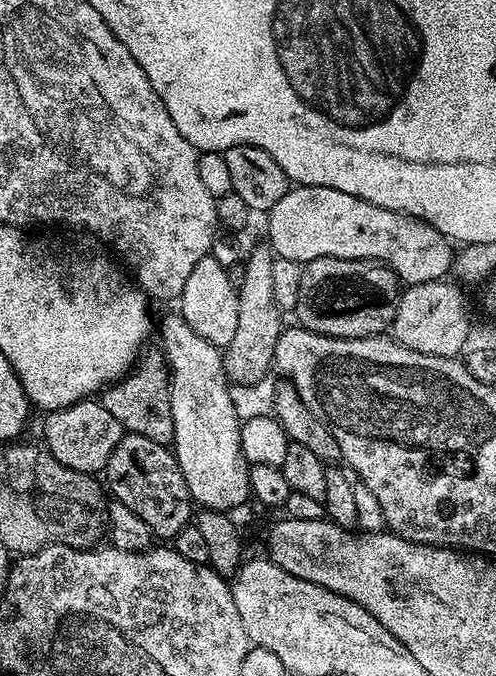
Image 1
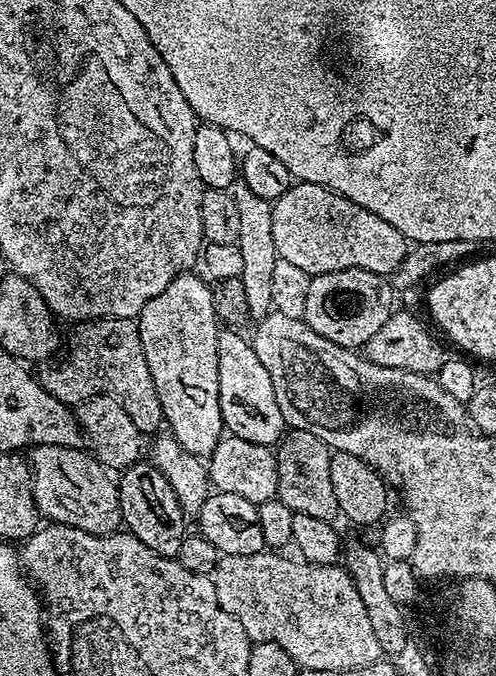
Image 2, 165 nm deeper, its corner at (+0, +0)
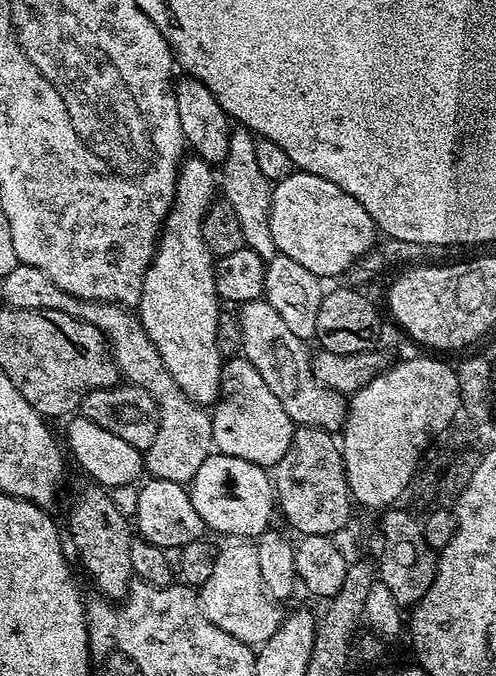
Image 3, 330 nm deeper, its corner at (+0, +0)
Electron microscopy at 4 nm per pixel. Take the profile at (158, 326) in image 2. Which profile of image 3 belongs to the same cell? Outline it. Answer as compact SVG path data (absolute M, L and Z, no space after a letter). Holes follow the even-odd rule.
M195 154L189 155L180 165L176 173L176 197L172 208L160 229L160 243L156 253L144 275L142 282L142 298L138 305L140 325L146 330L150 342L162 354L162 362L166 362L166 370L170 370L170 378L182 388L182 394L195 404L215 405L220 399L220 369L222 357L218 350L218 318L222 311L222 301L214 290L214 257L202 238L202 218L218 192L218 176L213 165L199 160Z

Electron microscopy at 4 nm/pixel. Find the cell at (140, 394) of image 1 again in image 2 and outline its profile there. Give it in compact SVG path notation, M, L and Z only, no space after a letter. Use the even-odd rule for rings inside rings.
M106 316L103 320L85 320L77 323L68 340L68 353L64 360L57 362L53 368L44 368L38 372L40 385L47 392L54 394L62 403L75 406L92 396L109 396L118 402L122 402L122 410L134 418L134 426L142 434L156 434L161 431L164 424L164 411L162 402L158 402L158 390L154 390L154 378L150 378L150 366L146 362L146 350L142 350L142 338L140 337L140 325L135 319L114 318Z

